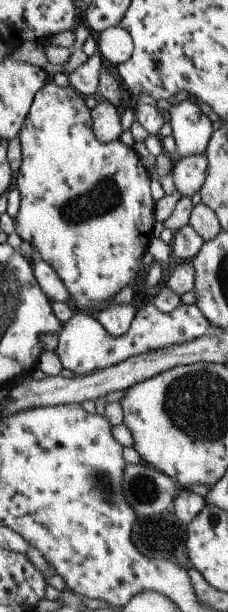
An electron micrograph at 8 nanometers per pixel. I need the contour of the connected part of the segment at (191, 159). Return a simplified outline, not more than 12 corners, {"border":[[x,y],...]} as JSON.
{"border":[[204,154],[180,158],[170,174],[181,196],[199,191],[206,177]]}

